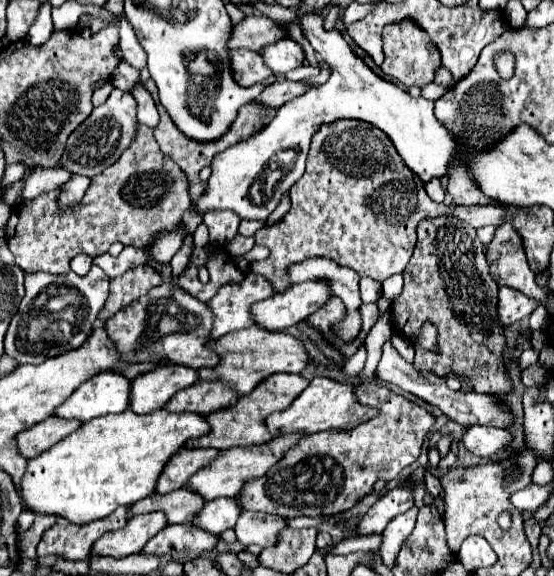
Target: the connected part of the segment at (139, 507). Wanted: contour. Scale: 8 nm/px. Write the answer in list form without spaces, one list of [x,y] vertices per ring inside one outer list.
[[[183,487],[177,491],[171,491],[167,495],[151,495],[147,499],[141,499],[139,503],[131,505],[131,515],[149,513],[149,511],[163,511],[167,515],[169,523],[189,523],[191,515],[203,507],[205,499],[201,495],[195,495],[195,491]]]

